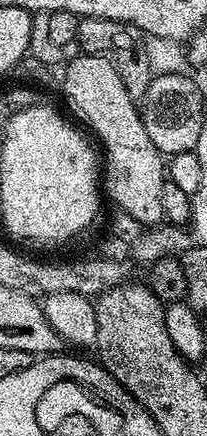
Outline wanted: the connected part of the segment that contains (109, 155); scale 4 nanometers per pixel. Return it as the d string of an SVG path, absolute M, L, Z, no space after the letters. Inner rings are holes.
M89 53L79 55L63 66L64 71L64 101L68 104L67 112L85 130L93 129L96 132L95 140L100 140L99 148L102 150L102 161L108 164L108 181L106 177L106 197L113 201L116 209L126 211L126 215L138 219L138 223L145 227L155 227L165 220L164 191L166 188L166 161L154 147L150 135L146 135L144 118L138 103L126 91L126 83L122 83L122 75L104 57L95 57Z

